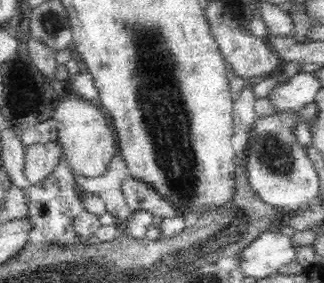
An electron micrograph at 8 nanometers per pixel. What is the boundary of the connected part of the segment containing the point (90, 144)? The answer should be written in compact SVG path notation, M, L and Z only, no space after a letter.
M75 92L65 94L59 102L55 102L54 107L52 118L55 118L57 125L57 142L68 159L73 173L85 178L101 176L116 153L115 132L111 129L106 112L97 102L85 100Z

